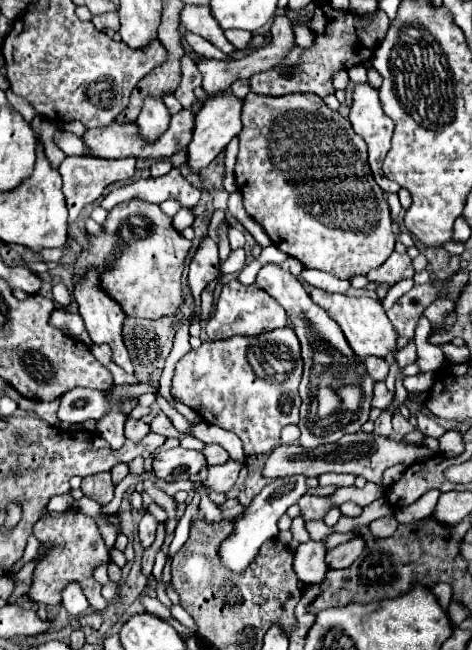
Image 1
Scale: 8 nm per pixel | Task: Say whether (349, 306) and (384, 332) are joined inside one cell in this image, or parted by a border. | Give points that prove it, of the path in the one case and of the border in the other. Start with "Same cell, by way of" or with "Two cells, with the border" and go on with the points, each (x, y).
Same cell, by way of (359, 327)

